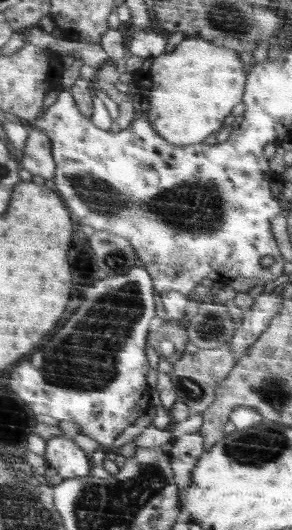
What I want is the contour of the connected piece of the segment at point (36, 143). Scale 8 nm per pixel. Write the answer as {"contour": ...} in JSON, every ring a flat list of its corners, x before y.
{"contour":[[31,126,31,134,26,146,22,167,32,171,32,174,41,176,45,180,55,180,57,163,54,157,52,136,42,128]]}

